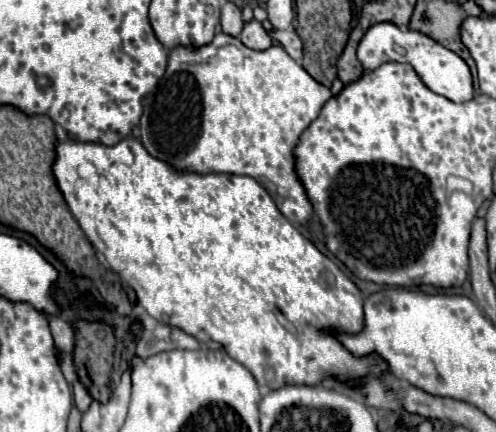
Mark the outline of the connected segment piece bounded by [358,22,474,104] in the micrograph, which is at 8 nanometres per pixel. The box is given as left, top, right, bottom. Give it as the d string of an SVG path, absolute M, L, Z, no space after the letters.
M392 22L374 24L364 34L362 42L358 44L358 60L364 68L364 72L372 72L384 62L408 64L416 70L416 74L420 76L424 86L428 86L434 94L440 94L440 96L444 96L444 98L448 98L456 104L468 102L474 96L470 68L458 54L454 54L452 50L448 50L442 44L434 42L432 38L428 38L422 32L414 32L414 30L408 30L408 28L398 28Z

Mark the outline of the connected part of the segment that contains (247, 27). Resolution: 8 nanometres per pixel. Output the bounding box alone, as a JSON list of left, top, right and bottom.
[238,20,272,50]

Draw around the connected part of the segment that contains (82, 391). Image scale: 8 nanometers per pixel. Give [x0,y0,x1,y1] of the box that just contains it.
[74,382,92,408]

